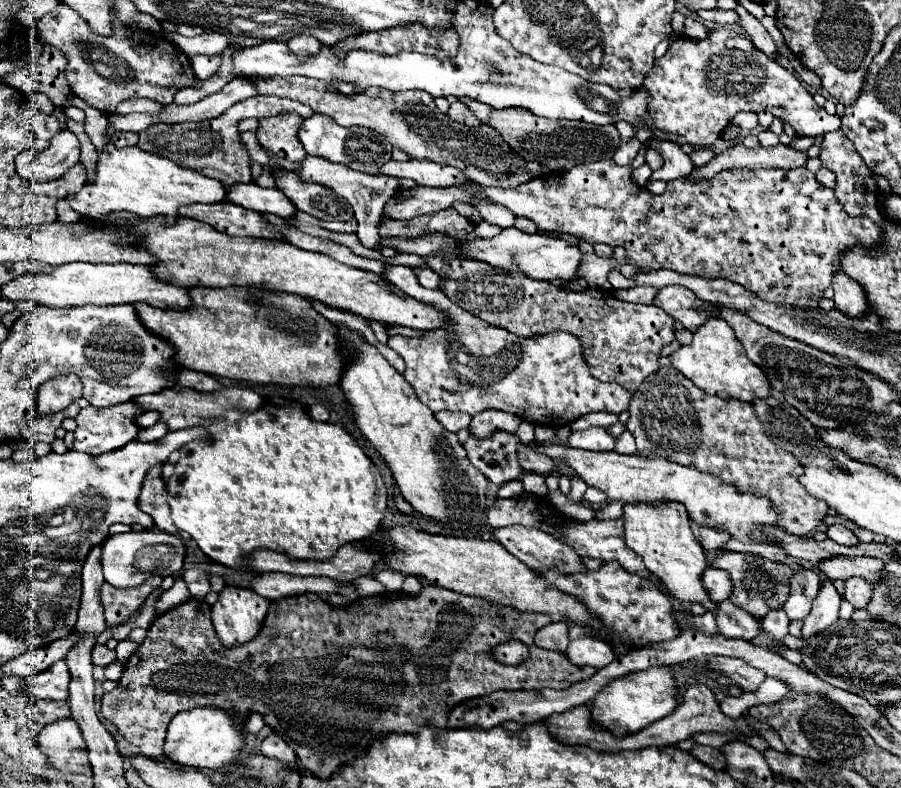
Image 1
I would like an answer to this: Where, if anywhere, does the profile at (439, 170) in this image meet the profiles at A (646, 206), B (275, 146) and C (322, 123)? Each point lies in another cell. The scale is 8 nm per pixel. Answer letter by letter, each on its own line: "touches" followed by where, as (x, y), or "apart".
A: touches (446, 187)
B: apart
C: touches (382, 164)

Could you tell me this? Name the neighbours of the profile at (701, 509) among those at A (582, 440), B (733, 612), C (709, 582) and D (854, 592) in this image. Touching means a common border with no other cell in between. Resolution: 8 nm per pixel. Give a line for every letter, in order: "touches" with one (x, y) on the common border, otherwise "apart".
A: touches (591, 449)
B: apart
C: apart
D: apart

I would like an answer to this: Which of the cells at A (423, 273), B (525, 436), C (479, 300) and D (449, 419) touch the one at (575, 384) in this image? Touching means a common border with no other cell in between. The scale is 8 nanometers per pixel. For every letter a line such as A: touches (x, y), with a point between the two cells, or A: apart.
A: touches (420, 283)
B: touches (528, 422)
C: touches (537, 335)
D: touches (454, 410)

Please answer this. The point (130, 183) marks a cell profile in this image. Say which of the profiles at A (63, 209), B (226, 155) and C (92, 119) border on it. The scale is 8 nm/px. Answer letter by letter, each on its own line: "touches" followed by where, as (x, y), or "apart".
A: touches (74, 209)
B: touches (181, 165)
C: touches (103, 147)

